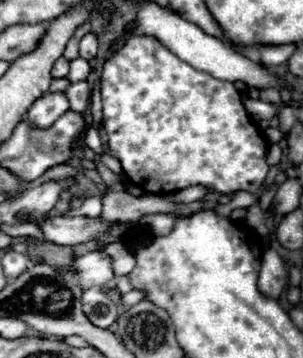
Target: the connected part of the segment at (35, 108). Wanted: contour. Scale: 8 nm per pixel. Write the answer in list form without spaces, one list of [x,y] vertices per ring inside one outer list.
[[[59,92],[44,94],[32,104],[32,108],[26,114],[26,120],[34,128],[50,128],[70,108],[67,100],[61,98],[59,94]]]

